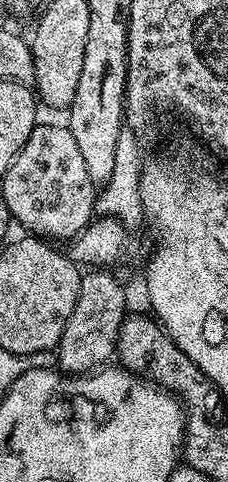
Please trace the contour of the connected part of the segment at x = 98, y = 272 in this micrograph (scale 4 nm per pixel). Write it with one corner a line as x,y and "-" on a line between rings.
93,268
82,273
79,284
79,300
75,300
75,308
67,320
67,328
63,328
63,336
55,351
56,365
70,376
80,376
95,370
100,370
116,355
117,337
121,322
127,317
125,310
125,290
120,282
105,268

